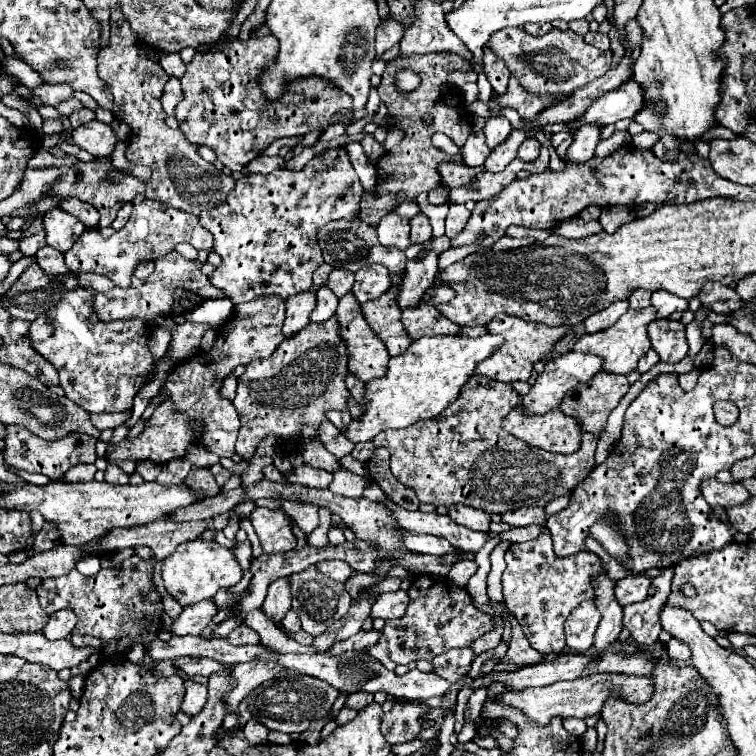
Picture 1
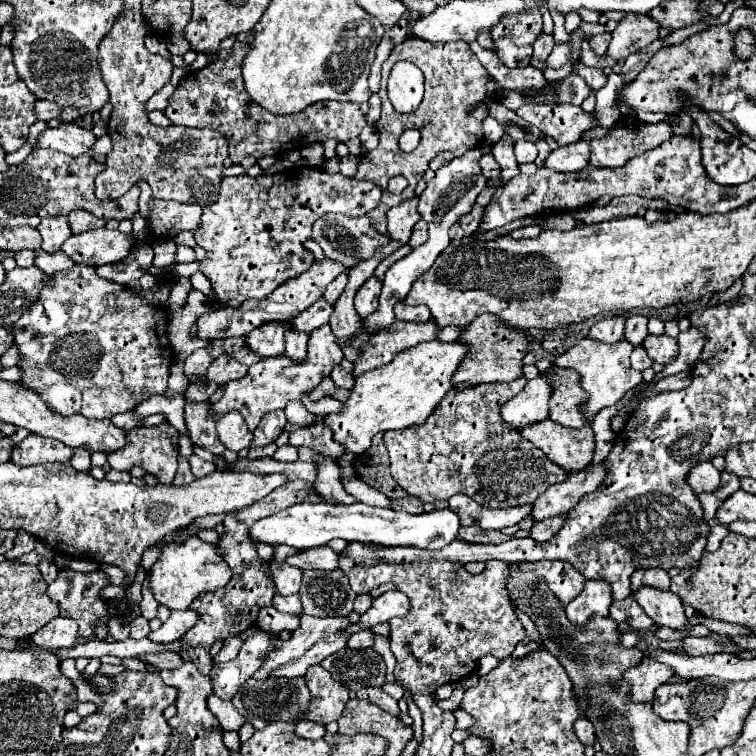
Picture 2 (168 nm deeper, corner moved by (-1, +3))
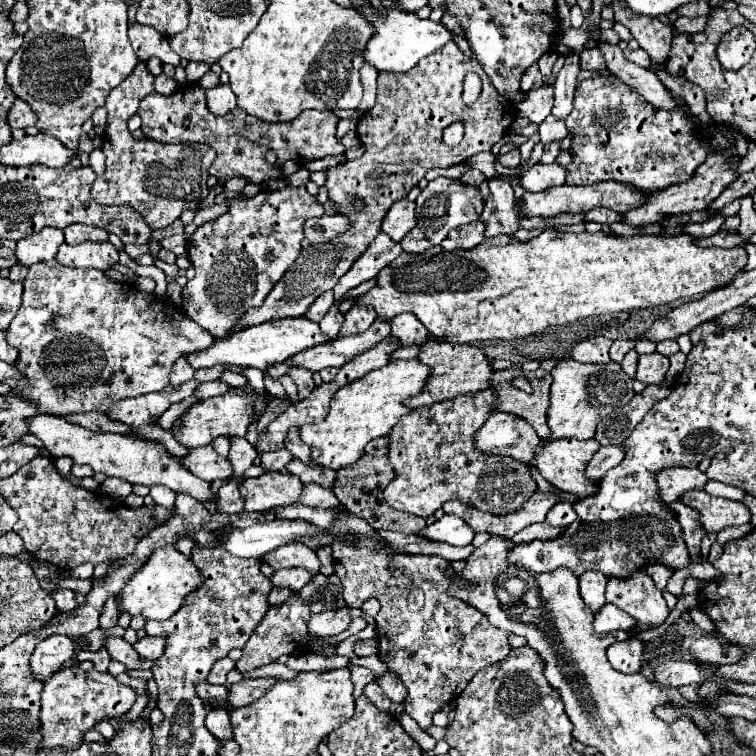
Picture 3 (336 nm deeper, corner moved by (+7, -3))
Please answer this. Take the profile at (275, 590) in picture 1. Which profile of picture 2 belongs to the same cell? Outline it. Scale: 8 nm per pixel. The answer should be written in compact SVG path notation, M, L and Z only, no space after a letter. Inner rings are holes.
M271 561L271 573L273 573L273 581L279 595L293 595L299 591L301 573L303 573L299 567Z

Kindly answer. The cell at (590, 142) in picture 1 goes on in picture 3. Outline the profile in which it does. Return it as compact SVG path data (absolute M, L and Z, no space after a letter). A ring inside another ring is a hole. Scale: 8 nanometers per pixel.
M537 163L531 169L527 169L519 179L519 185L531 193L541 193L549 187L557 187L563 183L565 183L565 167L557 163L551 163L551 165Z

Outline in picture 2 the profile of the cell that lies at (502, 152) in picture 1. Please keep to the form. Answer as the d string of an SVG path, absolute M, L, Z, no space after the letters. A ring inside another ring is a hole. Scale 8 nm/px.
M485 153L485 155L481 157L479 165L481 165L481 169L483 169L483 173L485 173L487 179L491 179L491 177L499 177L499 175L501 175L501 167L497 167L497 161L493 159L491 153Z

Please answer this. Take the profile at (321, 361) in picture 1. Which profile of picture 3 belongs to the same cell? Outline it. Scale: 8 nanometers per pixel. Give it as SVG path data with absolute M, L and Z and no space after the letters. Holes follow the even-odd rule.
M249 385L245 387L237 387L237 389L229 389L223 395L205 399L197 405L193 405L187 413L183 413L171 427L171 433L175 435L175 439L193 449L193 447L201 447L201 445L209 445L215 437L219 435L239 435L245 437L249 423L253 421L253 413L261 415L265 411L265 395L255 395L251 391Z

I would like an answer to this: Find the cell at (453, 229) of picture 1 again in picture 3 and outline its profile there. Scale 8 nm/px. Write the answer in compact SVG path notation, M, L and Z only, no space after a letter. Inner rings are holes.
M473 221L469 225L451 229L449 235L445 237L445 241L441 243L441 247L445 251L455 251L455 249L473 249L477 247L483 239L485 239L485 225L483 221Z

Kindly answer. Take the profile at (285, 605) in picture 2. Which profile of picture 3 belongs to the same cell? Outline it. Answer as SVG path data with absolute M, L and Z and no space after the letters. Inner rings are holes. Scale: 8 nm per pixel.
M271 589L271 593L269 593L269 605L271 607L281 605L281 603L285 603L289 599L289 595L291 595L289 589Z

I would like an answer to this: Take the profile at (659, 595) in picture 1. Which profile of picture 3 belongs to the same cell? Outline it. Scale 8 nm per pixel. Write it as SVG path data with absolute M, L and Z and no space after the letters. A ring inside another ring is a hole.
M605 603L603 609L599 609L595 613L595 621L593 621L593 629L597 629L597 633L611 633L615 629L633 629L635 621L633 617L629 617L629 613L621 613L621 609L617 609L615 605Z

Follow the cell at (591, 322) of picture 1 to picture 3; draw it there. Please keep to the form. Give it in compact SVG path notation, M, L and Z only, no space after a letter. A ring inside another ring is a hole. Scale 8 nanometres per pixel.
M591 337L587 341L581 341L573 347L571 351L571 359L579 361L579 363L609 363L609 345L611 341L605 337Z

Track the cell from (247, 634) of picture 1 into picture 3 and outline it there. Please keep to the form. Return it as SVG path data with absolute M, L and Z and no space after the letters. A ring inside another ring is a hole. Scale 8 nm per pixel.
M223 657L223 659L219 659L215 665L213 665L213 669L211 669L211 673L209 673L209 677L207 677L207 683L213 683L213 685L225 685L225 677L227 677L227 673L231 671L235 667L235 663L229 659L229 657Z

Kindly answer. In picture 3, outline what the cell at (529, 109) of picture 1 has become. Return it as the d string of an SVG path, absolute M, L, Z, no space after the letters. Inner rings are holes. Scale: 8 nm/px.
M611 73L581 81L581 85L575 91L575 107L569 115L569 133L573 139L571 143L573 163L567 165L567 185L621 181L641 193L655 193L667 189L669 185L689 181L693 177L693 171L707 159L709 153L725 153L725 157L733 157L731 149L715 149L703 143L703 139L697 135L697 127L691 125L689 109L661 111L643 101L639 93L633 93L629 85L625 85Z

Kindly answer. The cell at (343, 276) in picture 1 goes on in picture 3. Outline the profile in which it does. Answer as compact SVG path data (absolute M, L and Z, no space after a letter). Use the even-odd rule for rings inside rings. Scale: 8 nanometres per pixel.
M327 291L327 293L323 293L313 305L311 305L311 309L307 311L307 315L305 317L309 317L311 321L315 321L315 323L319 323L323 317L325 317L325 313L329 311L329 307L335 303L335 299L333 299L333 291Z

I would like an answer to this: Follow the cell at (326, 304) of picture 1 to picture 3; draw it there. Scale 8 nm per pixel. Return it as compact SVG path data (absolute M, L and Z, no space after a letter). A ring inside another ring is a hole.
M295 317L295 319L275 319L275 321L267 321L255 327L247 327L239 333L233 333L231 337L223 337L223 339L215 339L213 345L205 351L197 351L197 353L189 353L187 361L189 365L197 371L203 367L213 367L213 365L241 365L241 367L257 367L263 372L264 385L267 392L277 395L280 399L287 399L286 392L279 381L275 381L265 373L265 367L269 363L275 361L283 361L303 349L309 349L313 345L331 341L329 337L325 337L319 329L317 323L309 321L307 317Z

